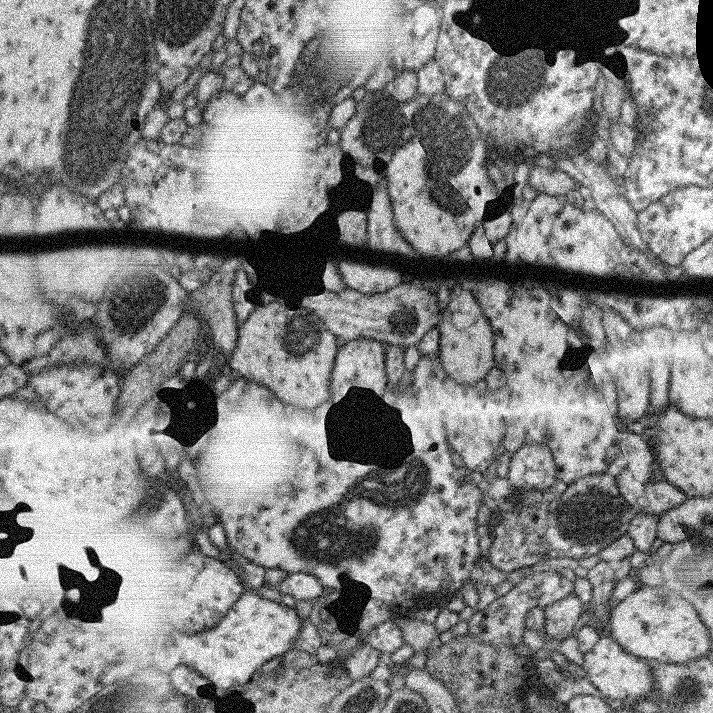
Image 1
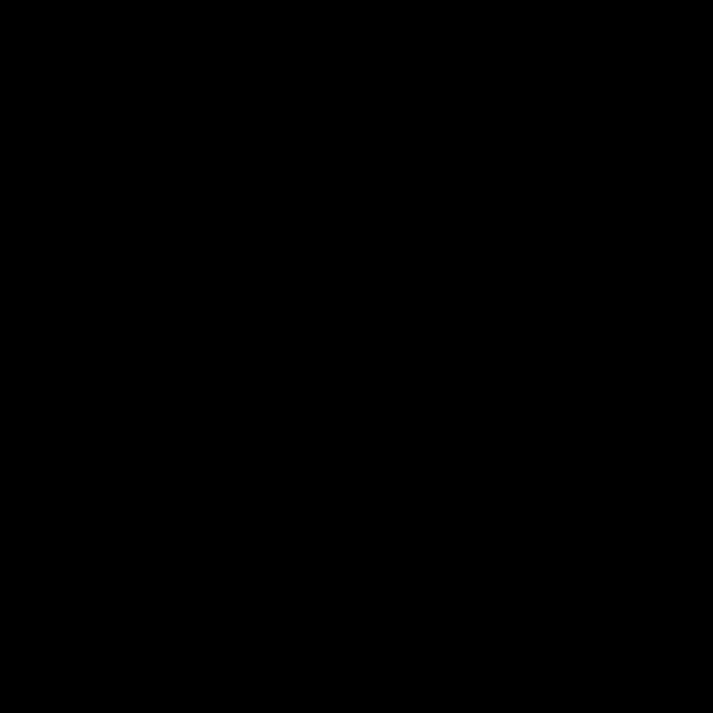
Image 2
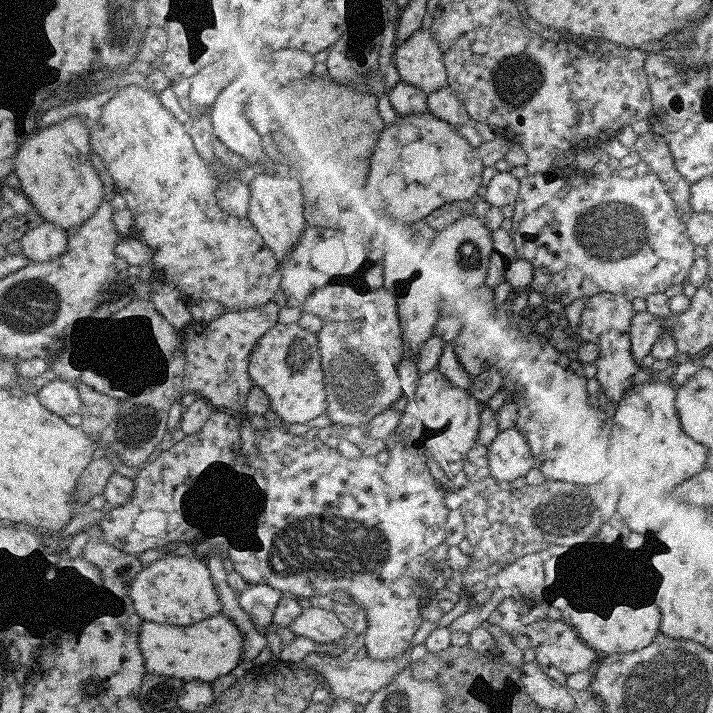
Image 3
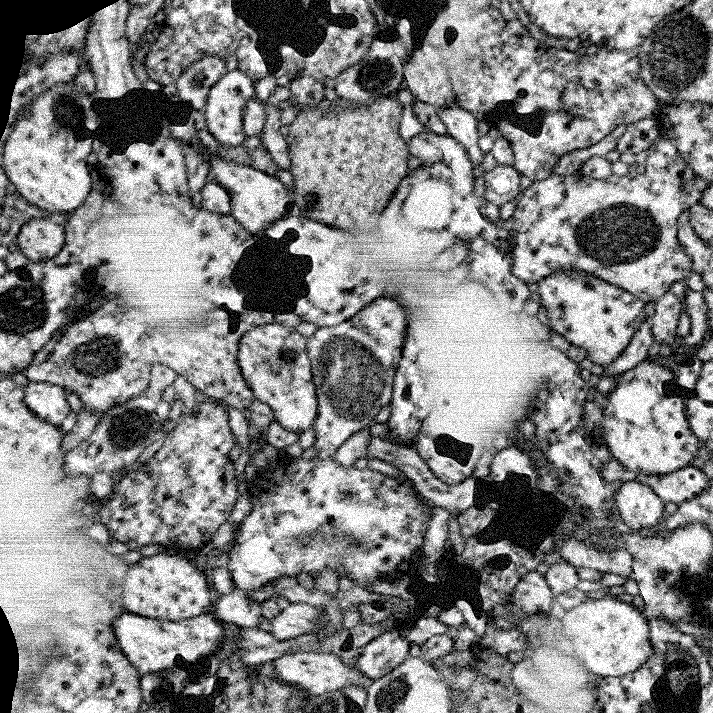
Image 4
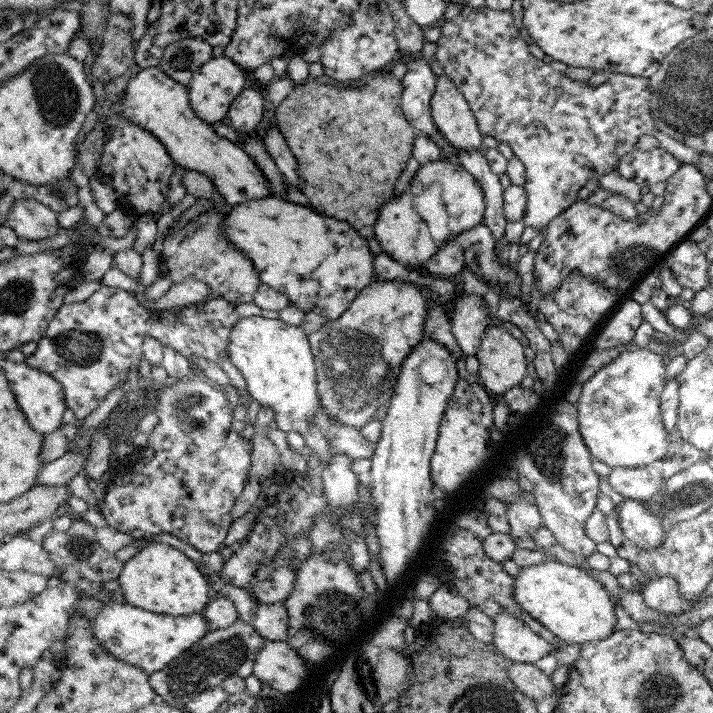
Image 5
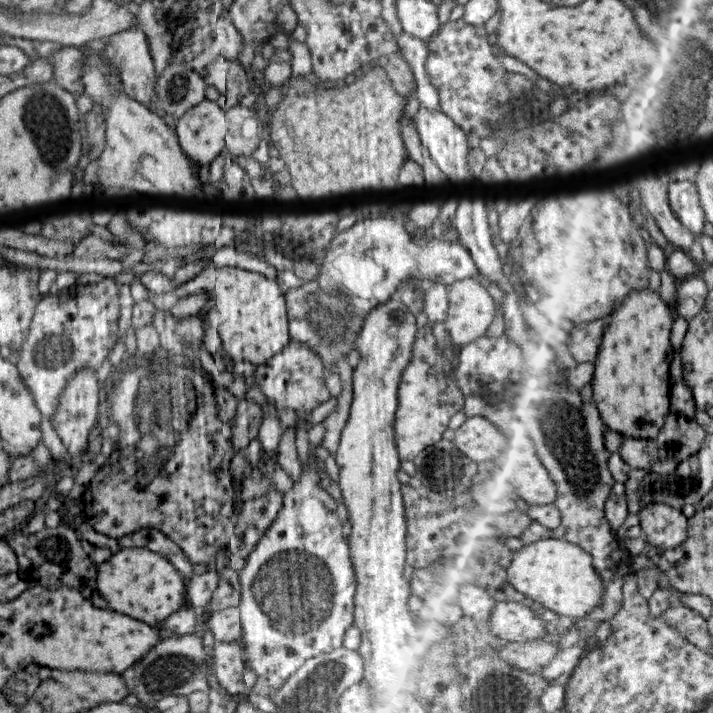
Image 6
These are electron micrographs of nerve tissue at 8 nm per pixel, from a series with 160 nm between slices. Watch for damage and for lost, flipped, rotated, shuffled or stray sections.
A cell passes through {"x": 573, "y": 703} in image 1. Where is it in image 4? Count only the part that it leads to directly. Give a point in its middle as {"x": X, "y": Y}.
{"x": 525, "y": 675}

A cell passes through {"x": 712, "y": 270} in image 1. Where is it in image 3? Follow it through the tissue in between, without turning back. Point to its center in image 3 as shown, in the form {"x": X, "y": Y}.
{"x": 702, "y": 228}

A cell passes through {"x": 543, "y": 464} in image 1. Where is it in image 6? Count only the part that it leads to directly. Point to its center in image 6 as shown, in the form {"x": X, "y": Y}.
{"x": 481, "y": 440}

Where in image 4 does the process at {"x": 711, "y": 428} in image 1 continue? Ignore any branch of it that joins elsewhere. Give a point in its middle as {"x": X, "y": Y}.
{"x": 644, "y": 425}

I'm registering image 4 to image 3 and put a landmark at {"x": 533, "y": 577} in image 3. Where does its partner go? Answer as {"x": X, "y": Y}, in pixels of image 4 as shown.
{"x": 541, "y": 599}

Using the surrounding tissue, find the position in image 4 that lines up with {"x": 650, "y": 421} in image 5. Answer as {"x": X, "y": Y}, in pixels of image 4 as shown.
{"x": 660, "y": 420}

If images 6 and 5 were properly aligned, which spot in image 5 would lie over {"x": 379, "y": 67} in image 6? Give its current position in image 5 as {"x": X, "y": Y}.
{"x": 390, "y": 59}

